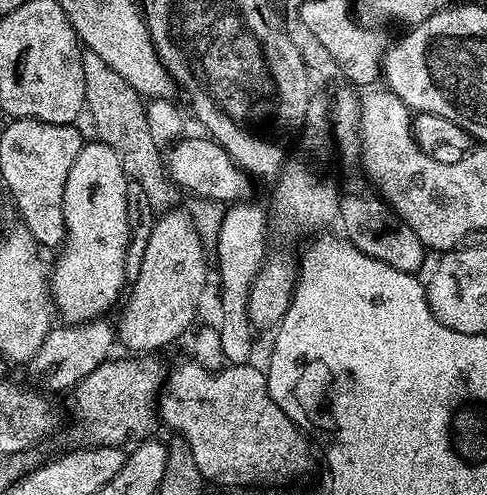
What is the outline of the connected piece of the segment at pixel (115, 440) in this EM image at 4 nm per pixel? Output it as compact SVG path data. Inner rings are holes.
M128 357L104 363L71 392L72 419L81 444L89 447L119 447L127 439L143 440L158 423L158 396L166 378L156 357Z

